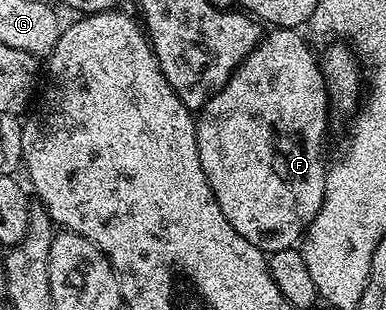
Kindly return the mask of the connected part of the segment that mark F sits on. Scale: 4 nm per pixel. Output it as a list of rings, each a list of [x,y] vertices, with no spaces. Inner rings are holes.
[[[277,27],[269,32],[240,62],[222,90],[200,108],[196,119],[198,161],[202,161],[202,173],[210,181],[217,205],[226,213],[226,221],[265,253],[296,247],[322,209],[328,180],[324,142],[330,116],[328,86],[317,52],[308,48],[299,30]]]

